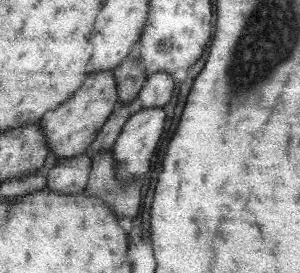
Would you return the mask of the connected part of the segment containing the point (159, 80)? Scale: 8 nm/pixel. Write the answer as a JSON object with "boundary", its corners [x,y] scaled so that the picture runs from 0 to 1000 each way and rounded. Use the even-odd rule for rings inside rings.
{"boundary":[[[550,260],[487,278],[453,363],[473,396],[537,396],[573,355],[573,278]]]}

